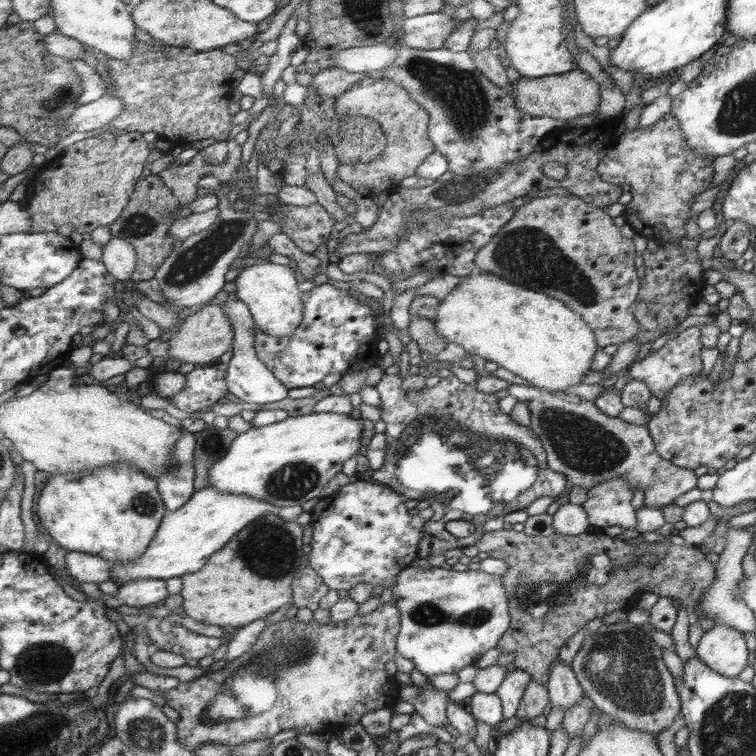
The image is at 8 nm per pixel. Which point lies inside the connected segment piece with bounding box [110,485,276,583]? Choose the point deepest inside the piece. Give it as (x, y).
(187, 537)

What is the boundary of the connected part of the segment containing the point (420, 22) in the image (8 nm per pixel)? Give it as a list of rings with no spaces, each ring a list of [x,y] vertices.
[[[444,13],[423,14],[414,18],[404,17],[404,36],[401,45],[418,50],[437,50],[444,48],[447,38],[457,26],[455,17]]]

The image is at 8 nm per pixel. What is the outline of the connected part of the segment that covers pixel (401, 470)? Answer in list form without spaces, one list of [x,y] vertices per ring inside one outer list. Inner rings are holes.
[[[385,374],[375,386],[382,396],[379,410],[386,423],[383,434],[387,445],[383,465],[371,474],[370,479],[382,485],[392,485],[392,489],[398,489],[400,493],[404,490],[454,492],[450,500],[457,509],[432,502],[434,518],[428,520],[424,527],[426,537],[420,541],[420,559],[474,545],[485,534],[483,524],[488,519],[524,511],[536,498],[556,497],[566,488],[566,477],[550,470],[550,467],[536,474],[538,460],[546,458],[540,439],[530,427],[515,423],[509,414],[500,411],[499,399],[494,394],[480,392],[456,375],[441,378],[437,385],[422,390],[405,390],[402,381],[400,374]],[[438,462],[446,464],[446,468],[452,468],[456,474],[462,470],[460,476],[466,478],[440,478]],[[432,480],[438,484],[432,484]],[[454,520],[470,521],[475,526],[473,534],[468,538],[450,534],[446,524]]]

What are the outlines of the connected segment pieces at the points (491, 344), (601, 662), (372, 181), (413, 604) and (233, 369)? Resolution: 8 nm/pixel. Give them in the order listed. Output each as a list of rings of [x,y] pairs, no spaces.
[[[477,269],[472,271],[472,274],[466,275],[446,297],[440,300],[436,320],[434,320],[433,323],[436,326],[436,330],[438,330],[438,334],[444,336],[448,343],[456,342],[456,344],[462,346],[469,354],[476,354],[476,356],[481,356],[486,361],[490,360],[490,362],[496,362],[499,367],[502,366],[502,368],[506,368],[506,370],[513,372],[516,376],[521,376],[524,380],[527,380],[528,384],[532,384],[528,386],[538,387],[539,389],[544,389],[553,393],[556,391],[566,392],[566,390],[564,390],[566,386],[578,384],[578,382],[582,380],[582,374],[586,374],[586,372],[590,370],[590,360],[592,360],[594,352],[598,350],[594,332],[590,330],[588,324],[584,322],[579,313],[568,308],[567,303],[563,303],[560,299],[552,298],[539,291],[530,290],[528,287],[508,282],[507,279],[500,278],[500,276],[496,274],[477,272]]]
[[[628,621],[610,625],[603,623],[596,632],[586,634],[578,654],[569,666],[578,676],[585,694],[596,709],[604,714],[610,714],[612,718],[623,722],[627,727],[657,734],[674,724],[682,711],[682,698],[676,687],[675,678],[667,670],[661,654],[661,649],[652,640],[647,627]]]
[[[366,77],[335,98],[336,110],[344,117],[364,117],[380,123],[387,138],[387,148],[383,156],[365,164],[339,166],[340,180],[352,186],[362,196],[372,197],[385,194],[396,188],[408,177],[416,179],[418,169],[436,151],[436,146],[428,136],[428,112],[411,98],[405,87],[387,79]]]
[[[409,566],[399,574],[392,593],[402,615],[400,655],[414,662],[414,668],[427,678],[457,674],[464,667],[476,665],[476,658],[501,642],[500,636],[511,626],[511,603],[502,578],[480,570]]]
[[[232,295],[232,300],[230,298],[224,305],[224,313],[228,319],[232,320],[232,326],[235,326],[235,345],[232,346],[232,358],[228,362],[228,368],[226,368],[227,386],[231,390],[231,398],[236,401],[240,400],[262,405],[284,400],[284,398],[288,397],[289,387],[285,383],[280,382],[279,378],[276,378],[275,373],[259,358],[259,354],[255,350],[255,320],[247,303]]]

